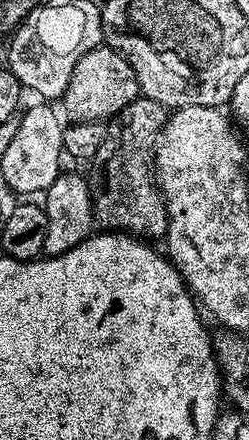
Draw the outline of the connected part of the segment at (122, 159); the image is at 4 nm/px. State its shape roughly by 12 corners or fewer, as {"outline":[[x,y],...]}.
{"outline":[[141,97],[107,120],[90,161],[105,232],[167,236],[156,141],[169,114]]}

